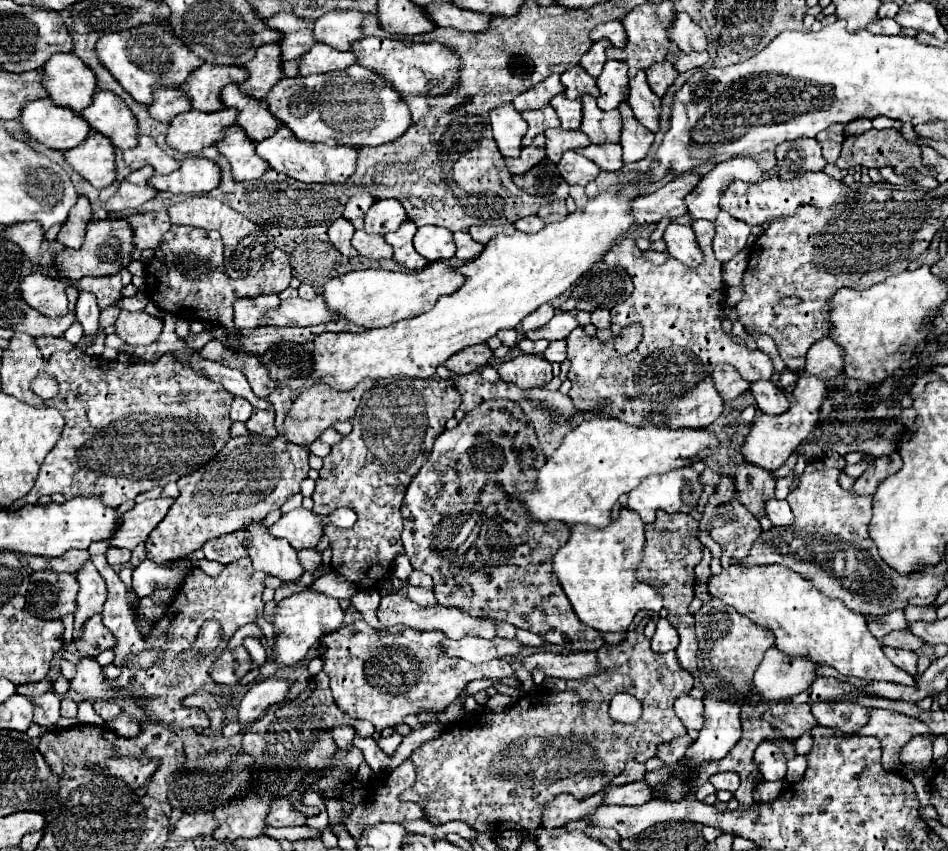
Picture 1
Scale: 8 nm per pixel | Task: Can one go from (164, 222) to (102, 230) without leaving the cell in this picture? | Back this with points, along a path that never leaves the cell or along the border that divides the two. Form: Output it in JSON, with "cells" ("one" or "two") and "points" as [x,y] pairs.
{"cells":"two","points":[[124,216],[127,220],[129,220],[129,224],[132,226],[135,237],[135,248]]}

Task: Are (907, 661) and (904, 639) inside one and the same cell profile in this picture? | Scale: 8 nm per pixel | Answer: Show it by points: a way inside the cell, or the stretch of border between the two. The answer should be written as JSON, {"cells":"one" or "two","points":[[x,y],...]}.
{"cells":"two","points":[[882,643],[884,645],[889,645],[890,647],[896,649],[905,649],[915,651],[918,653]]}

